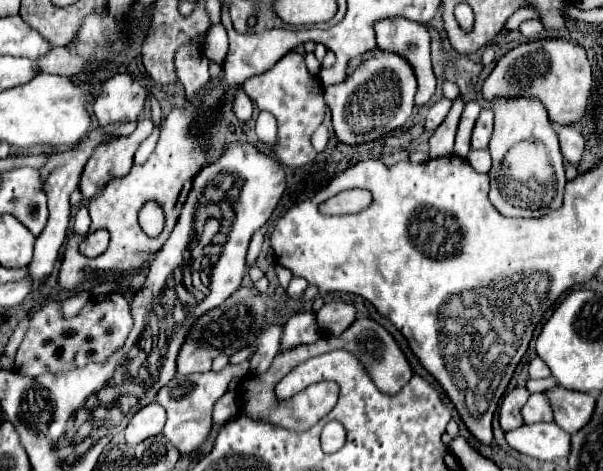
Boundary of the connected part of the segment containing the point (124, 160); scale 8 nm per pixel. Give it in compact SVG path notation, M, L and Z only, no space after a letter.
M142 115L132 135L116 137L108 143L98 145L98 149L94 149L80 177L80 191L86 201L92 199L96 193L100 193L110 179L128 175L134 163L136 149L150 133L152 133L150 115Z

